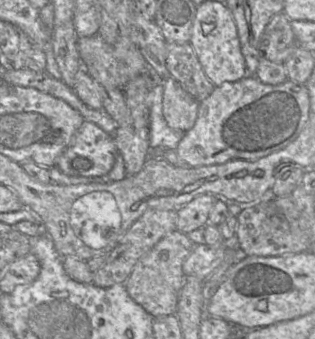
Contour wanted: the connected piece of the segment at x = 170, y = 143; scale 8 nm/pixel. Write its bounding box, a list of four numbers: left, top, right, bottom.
[147,82,186,150]

